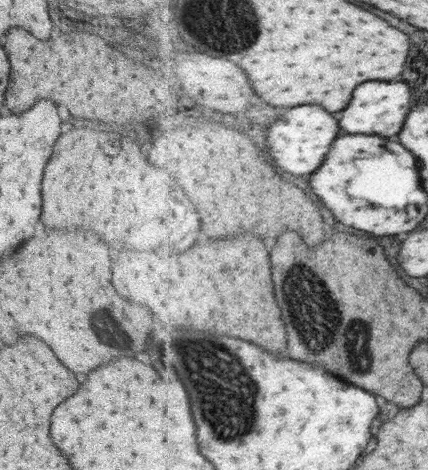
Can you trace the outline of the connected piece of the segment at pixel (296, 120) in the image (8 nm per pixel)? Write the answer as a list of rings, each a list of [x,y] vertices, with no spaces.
[[[302,105],[284,113],[284,117],[276,120],[268,127],[268,147],[273,163],[281,167],[289,176],[313,174],[322,167],[335,141],[345,135],[336,113],[326,111],[318,105]]]

